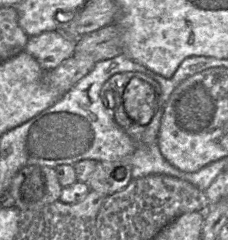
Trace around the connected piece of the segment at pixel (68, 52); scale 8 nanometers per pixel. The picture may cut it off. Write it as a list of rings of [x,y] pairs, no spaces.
[[[46,31],[29,37],[24,51],[33,56],[43,70],[50,70],[71,58],[75,54],[75,46],[76,41],[60,32]]]

